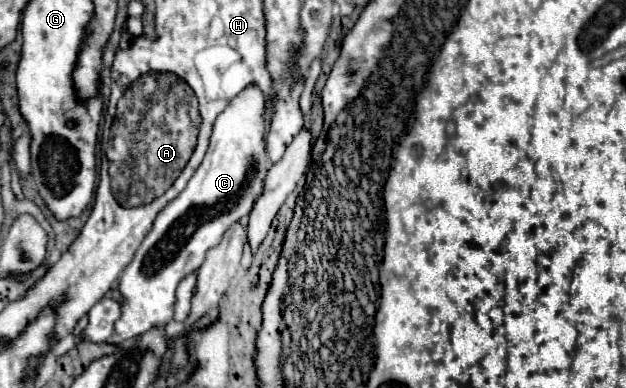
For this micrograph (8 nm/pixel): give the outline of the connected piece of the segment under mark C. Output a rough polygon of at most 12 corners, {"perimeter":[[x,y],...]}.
{"perimeter":[[265,95],[217,117],[185,191],[123,269],[115,333],[173,319],[175,289],[267,175]]}

